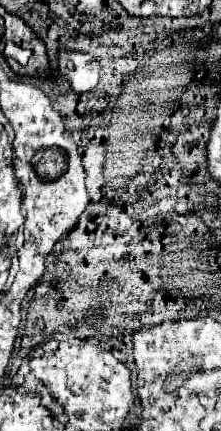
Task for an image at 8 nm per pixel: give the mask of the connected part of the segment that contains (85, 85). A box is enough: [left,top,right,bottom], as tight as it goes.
[59,50,100,92]

